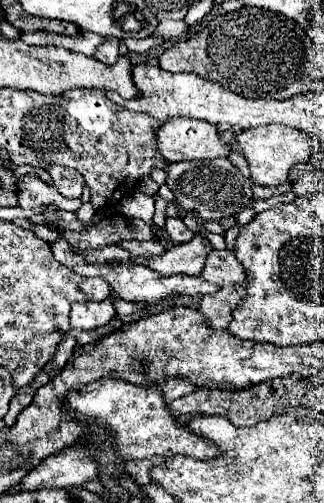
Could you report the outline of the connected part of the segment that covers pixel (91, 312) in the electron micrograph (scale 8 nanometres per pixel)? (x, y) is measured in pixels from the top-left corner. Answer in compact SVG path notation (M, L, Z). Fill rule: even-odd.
M110 299L90 301L90 303L72 303L70 309L70 327L72 329L96 329L106 325L116 315Z

